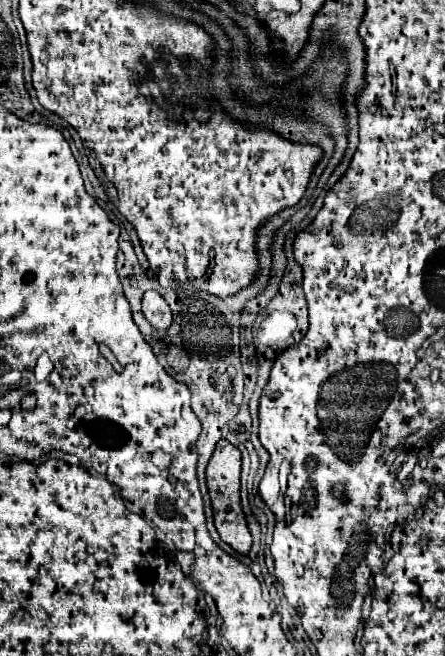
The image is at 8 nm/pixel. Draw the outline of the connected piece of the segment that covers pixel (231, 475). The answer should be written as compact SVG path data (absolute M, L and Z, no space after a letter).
M219 440L217 448L207 464L207 490L211 496L211 504L213 504L213 518L215 518L215 528L221 536L221 540L225 544L229 544L235 552L239 554L247 554L251 548L251 534L247 530L247 522L245 522L245 514L241 510L241 502L239 502L239 472L241 472L241 452L237 446L233 446L227 440Z

